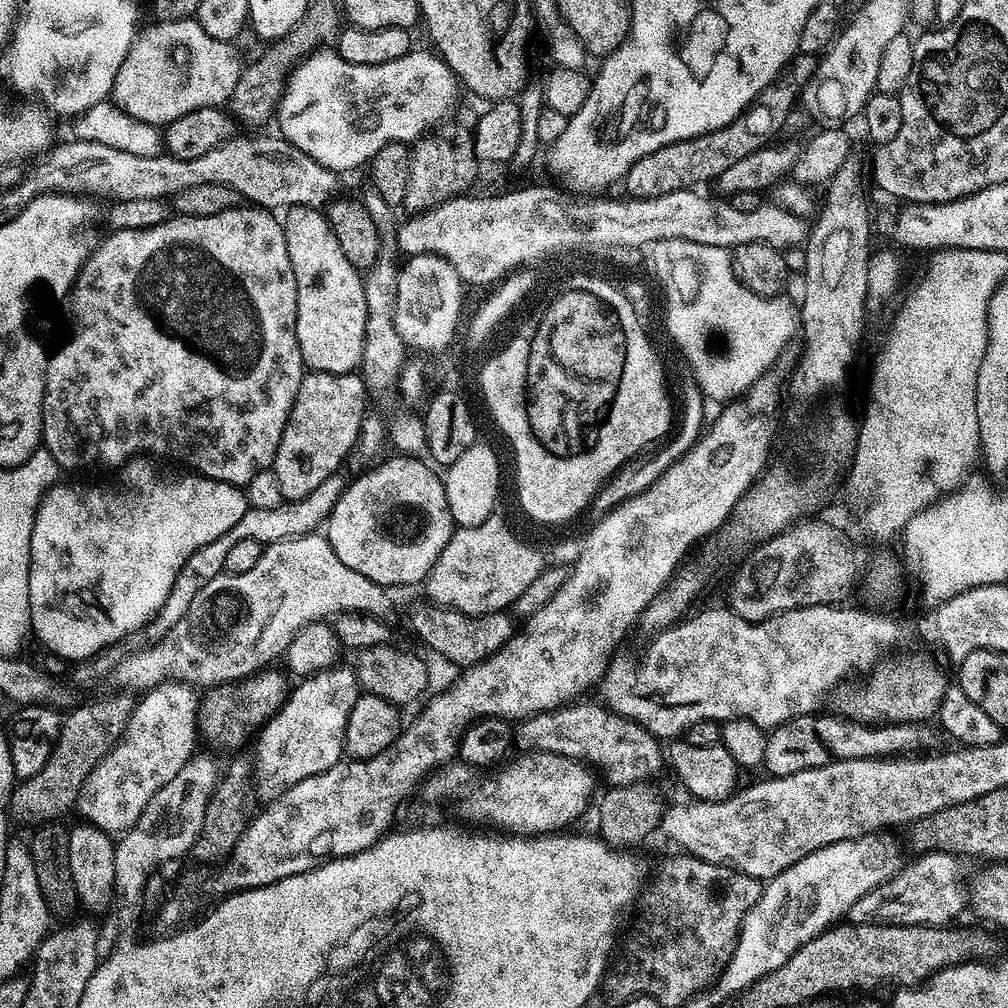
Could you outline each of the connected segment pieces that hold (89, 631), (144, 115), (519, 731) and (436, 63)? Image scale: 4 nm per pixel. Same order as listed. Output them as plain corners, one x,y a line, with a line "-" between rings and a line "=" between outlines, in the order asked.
140,468
136,472
137,484
133,488
124,488
121,492
107,492
104,488
75,488
72,484
58,485
59,483
45,491
36,509
34,530
28,533
28,619
34,636
36,632
37,638
54,655
61,656
67,662
84,660
87,656
101,652
109,644
121,643
125,639
123,636
128,636
131,632
139,633
166,600
166,594
170,592
170,586
178,570
182,570
186,558
190,558
194,550
206,546
206,542
214,542
218,534
226,534
226,530
230,530
230,526
234,526
234,522
238,522
238,518
248,512
248,493
243,487
218,482
209,476
184,475
188,476
176,476
173,480
167,480
164,476
155,476
148,468
=
188,17
158,20
137,33
112,87
113,103
139,121
164,128
196,109
223,107
232,98
241,77
244,58
231,41
214,39
200,23
=
569,702
559,708
551,708
549,712
536,712
532,716
523,717
515,725
516,740
514,736
514,748
516,752
549,752
566,758
582,760
585,764
595,769
601,768
604,776
612,786
626,786
639,780
651,781
652,775
662,768
662,744
657,737
650,735
641,724
627,720
624,716
609,710
603,703
576,704
580,702
=
335,50
313,52
292,72
284,87
284,96
278,109
279,135
337,174
360,168
363,164
365,167
372,156
382,150
382,146
416,139
419,141
427,128
434,127
439,120
451,114
456,95
462,92
448,63
439,55
428,52
413,50
402,58
394,58
394,62
382,62
378,66
351,64

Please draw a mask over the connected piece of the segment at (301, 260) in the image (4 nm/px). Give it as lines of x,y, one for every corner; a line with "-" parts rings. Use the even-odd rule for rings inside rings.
294,206
283,213
282,223
298,290
296,337
305,369
330,374
356,372
364,358
368,317
361,273
342,254
342,246
338,246
338,238
334,238
321,209

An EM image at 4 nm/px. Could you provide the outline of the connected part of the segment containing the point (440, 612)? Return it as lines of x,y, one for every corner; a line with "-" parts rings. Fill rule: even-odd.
424,604
418,605
412,612
412,628
417,638
442,659
457,664
457,669
473,668
475,664
481,664
500,648
504,648
514,635
513,617
507,611
471,616
456,612
453,608

